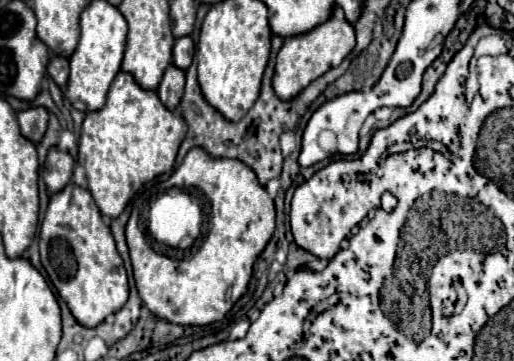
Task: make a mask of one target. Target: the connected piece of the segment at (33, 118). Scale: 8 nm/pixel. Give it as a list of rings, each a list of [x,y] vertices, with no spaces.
[[[29,108],[29,110],[21,110],[17,114],[17,122],[21,128],[21,134],[31,140],[33,144],[39,144],[45,136],[47,130],[47,110],[45,108]]]

